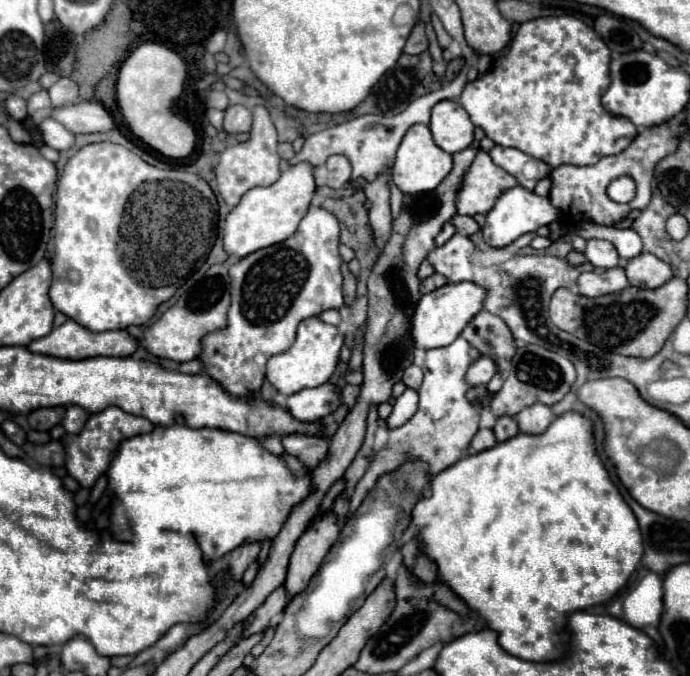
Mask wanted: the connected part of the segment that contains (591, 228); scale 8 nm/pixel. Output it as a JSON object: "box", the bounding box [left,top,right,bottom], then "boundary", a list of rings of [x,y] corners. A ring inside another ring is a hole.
{"box":[570,223,642,261],"boundary":[[[578,223],[570,227],[572,233],[578,233],[584,239],[606,239],[614,243],[618,255],[628,261],[632,257],[638,257],[642,253],[642,239],[634,229],[618,229],[618,227],[606,227],[606,225],[592,225],[592,223]]]}

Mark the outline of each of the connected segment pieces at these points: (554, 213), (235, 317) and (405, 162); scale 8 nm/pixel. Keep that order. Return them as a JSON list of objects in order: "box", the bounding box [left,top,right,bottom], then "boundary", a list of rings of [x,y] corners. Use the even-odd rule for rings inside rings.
[{"box":[482,185,560,247],"boundary":[[[516,185],[516,187],[502,191],[502,195],[496,199],[494,207],[486,213],[486,225],[482,227],[484,241],[490,247],[506,247],[512,241],[516,241],[520,235],[536,231],[542,225],[550,225],[558,217],[560,217],[560,211],[546,197],[540,197],[534,191],[526,191],[524,187]]]},{"box":[198,205,344,399],"boundary":[[[310,205],[292,237],[230,263],[232,301],[228,323],[224,329],[202,337],[202,351],[198,355],[204,367],[202,373],[214,379],[234,399],[246,399],[258,393],[264,383],[266,361],[272,355],[284,353],[294,343],[298,323],[344,305],[338,245],[338,219],[330,211]]]},{"box":[392,125,452,193],"boundary":[[[412,125],[398,147],[398,153],[392,165],[392,181],[402,193],[424,193],[424,191],[436,189],[440,181],[450,173],[450,169],[452,169],[452,155],[442,151],[434,143],[428,125]]]}]

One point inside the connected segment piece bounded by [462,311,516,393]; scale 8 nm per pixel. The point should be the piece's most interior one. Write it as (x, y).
(488, 333)

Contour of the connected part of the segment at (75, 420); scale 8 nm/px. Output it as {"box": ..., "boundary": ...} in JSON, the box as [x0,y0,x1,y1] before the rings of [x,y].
{"box":[62,405,90,433],"boundary":[[[70,405],[70,407],[66,409],[64,421],[62,421],[66,433],[80,433],[82,427],[84,427],[84,423],[86,423],[86,419],[88,419],[88,415],[90,415],[90,413],[84,411],[82,407],[78,407],[78,405]]]}

